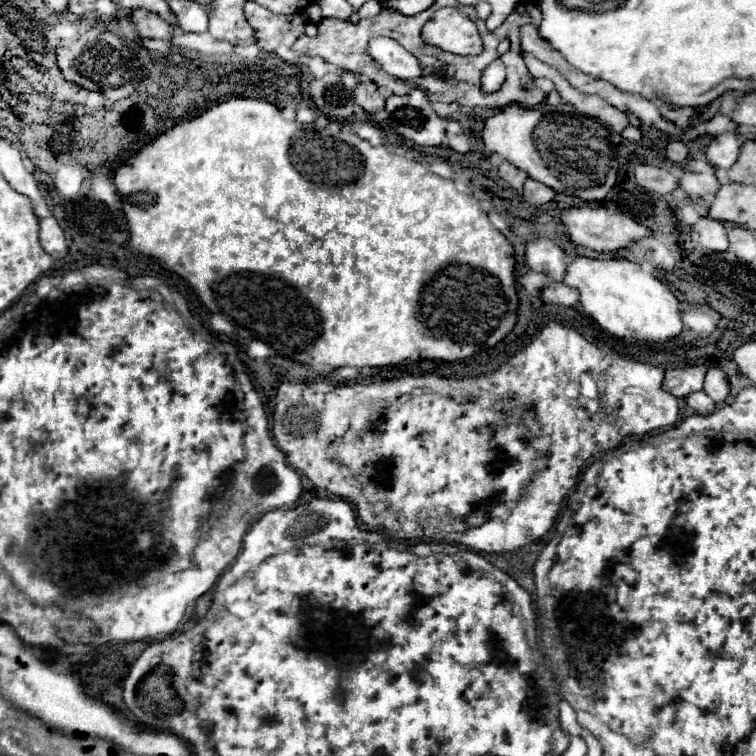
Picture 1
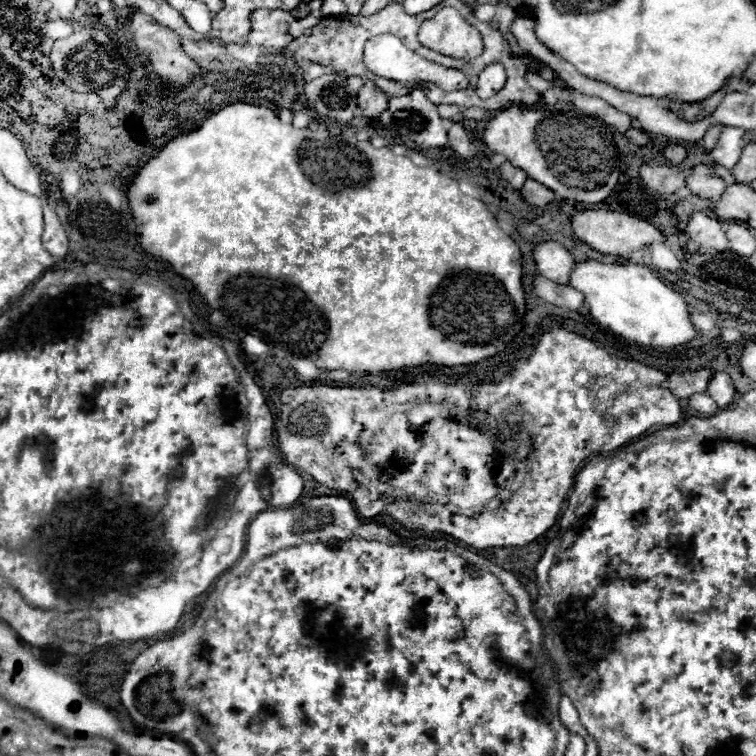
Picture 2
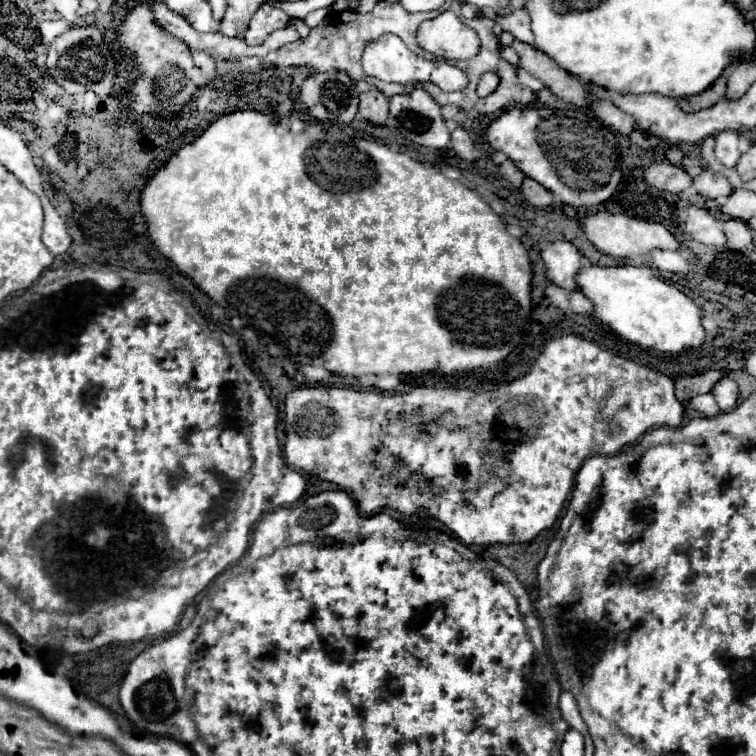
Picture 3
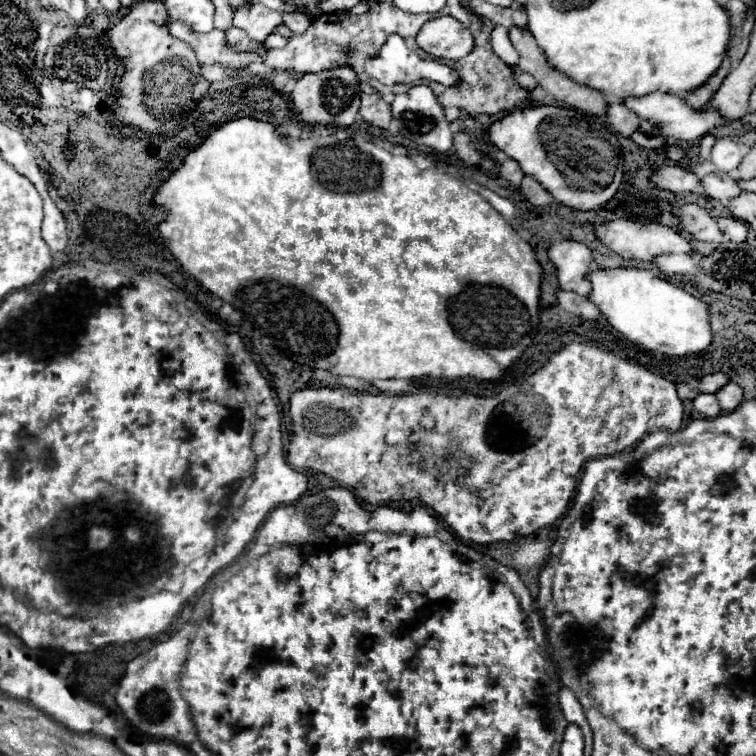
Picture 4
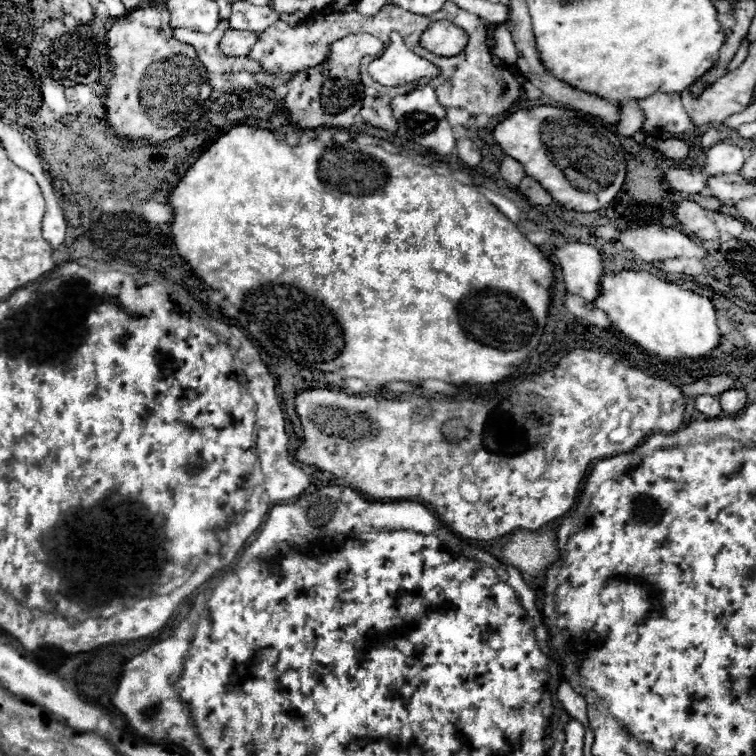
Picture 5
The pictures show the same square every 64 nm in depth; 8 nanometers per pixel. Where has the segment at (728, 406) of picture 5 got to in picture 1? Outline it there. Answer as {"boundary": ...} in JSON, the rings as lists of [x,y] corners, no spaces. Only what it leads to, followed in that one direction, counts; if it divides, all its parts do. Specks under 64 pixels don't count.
{"boundary":[[[710,366],[708,372],[706,372],[706,380],[704,380],[704,392],[710,394],[710,398],[714,398],[716,404],[724,402],[728,398],[728,394],[730,394],[728,376],[720,368]]]}

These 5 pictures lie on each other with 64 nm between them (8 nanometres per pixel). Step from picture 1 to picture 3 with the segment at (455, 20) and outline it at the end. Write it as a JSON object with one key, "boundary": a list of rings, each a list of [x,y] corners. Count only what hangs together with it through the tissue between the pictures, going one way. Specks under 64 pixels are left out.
{"boundary":[[[442,12],[438,18],[422,22],[416,34],[418,46],[436,56],[450,60],[466,60],[478,54],[478,34],[460,22],[454,12]]]}

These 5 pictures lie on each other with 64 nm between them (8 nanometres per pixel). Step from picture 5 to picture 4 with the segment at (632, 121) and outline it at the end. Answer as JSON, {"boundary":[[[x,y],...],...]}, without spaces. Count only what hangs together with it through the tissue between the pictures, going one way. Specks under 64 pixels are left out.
{"boundary":[[[614,104],[608,108],[608,124],[622,136],[632,136],[638,130],[640,118],[632,110],[614,110]]]}

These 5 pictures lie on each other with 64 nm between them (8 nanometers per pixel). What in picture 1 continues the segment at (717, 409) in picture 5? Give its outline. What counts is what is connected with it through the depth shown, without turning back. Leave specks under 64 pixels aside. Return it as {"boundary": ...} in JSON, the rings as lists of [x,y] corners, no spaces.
{"boundary":[[[702,390],[690,394],[686,400],[688,400],[688,406],[690,406],[690,408],[694,408],[694,410],[698,410],[698,412],[702,412],[702,414],[704,414],[704,412],[710,414],[710,412],[716,410],[714,400],[712,400],[708,394],[704,394]]]}

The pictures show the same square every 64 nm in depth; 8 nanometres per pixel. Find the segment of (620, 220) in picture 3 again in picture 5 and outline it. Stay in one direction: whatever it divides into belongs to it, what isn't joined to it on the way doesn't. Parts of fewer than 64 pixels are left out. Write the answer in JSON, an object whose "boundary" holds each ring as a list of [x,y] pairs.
{"boundary":[[[630,226],[616,238],[632,250],[642,262],[660,262],[666,258],[708,258],[708,252],[686,234],[664,226]]]}

